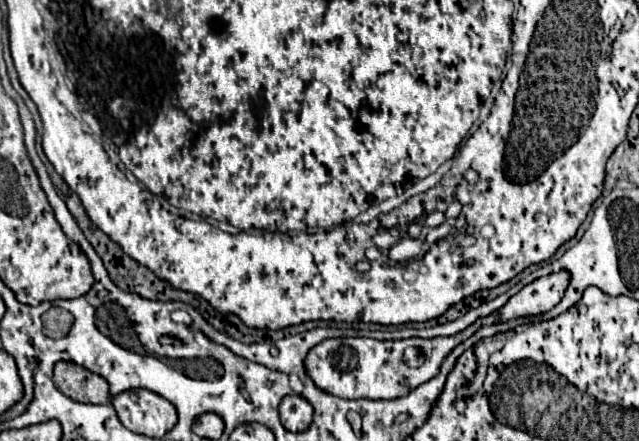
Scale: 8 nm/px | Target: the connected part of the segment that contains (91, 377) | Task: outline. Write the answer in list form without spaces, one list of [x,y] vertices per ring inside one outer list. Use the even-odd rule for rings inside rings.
[[[58,362],[54,366],[52,380],[62,394],[66,394],[68,398],[72,398],[76,402],[106,404],[110,400],[108,382],[102,376],[98,376],[74,362]]]

